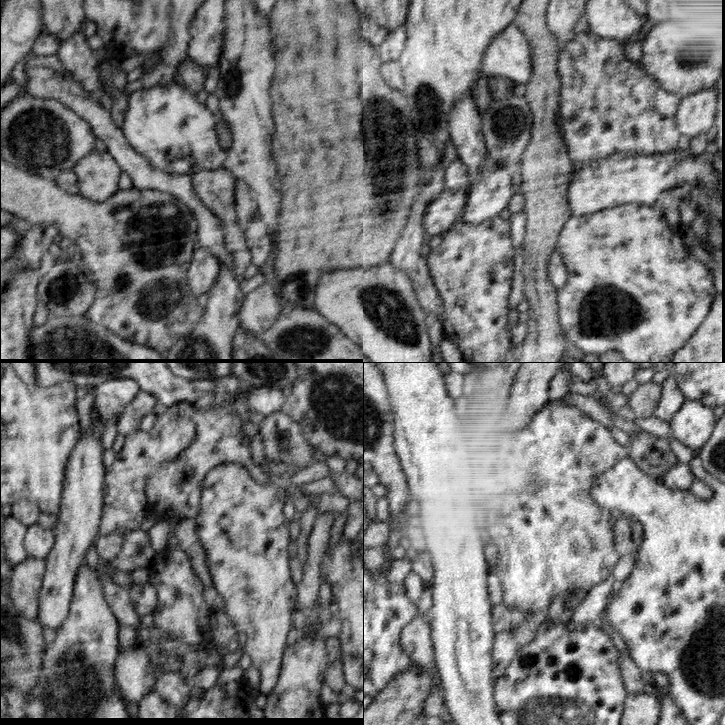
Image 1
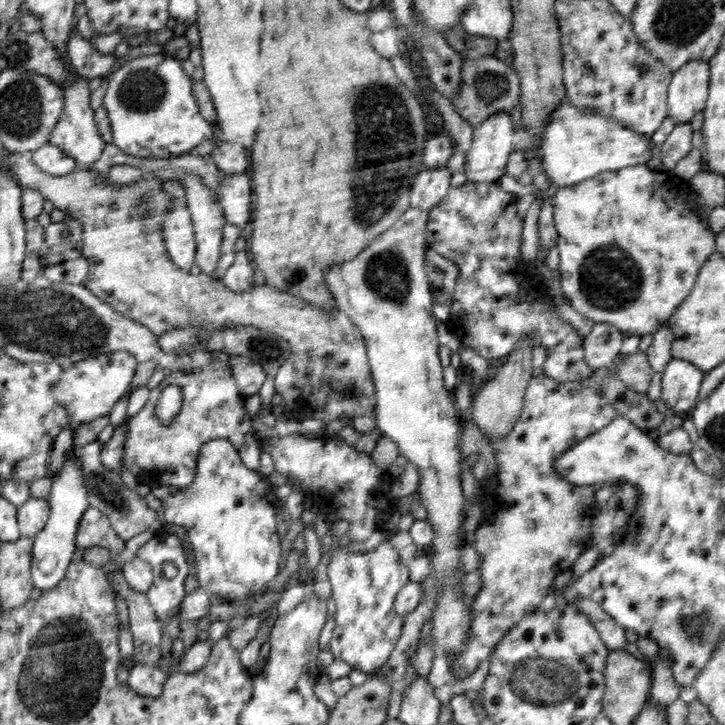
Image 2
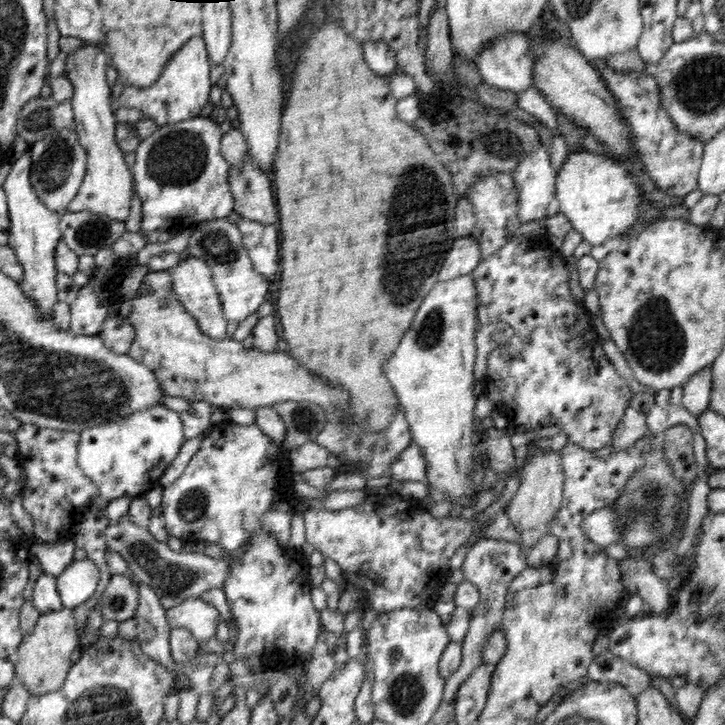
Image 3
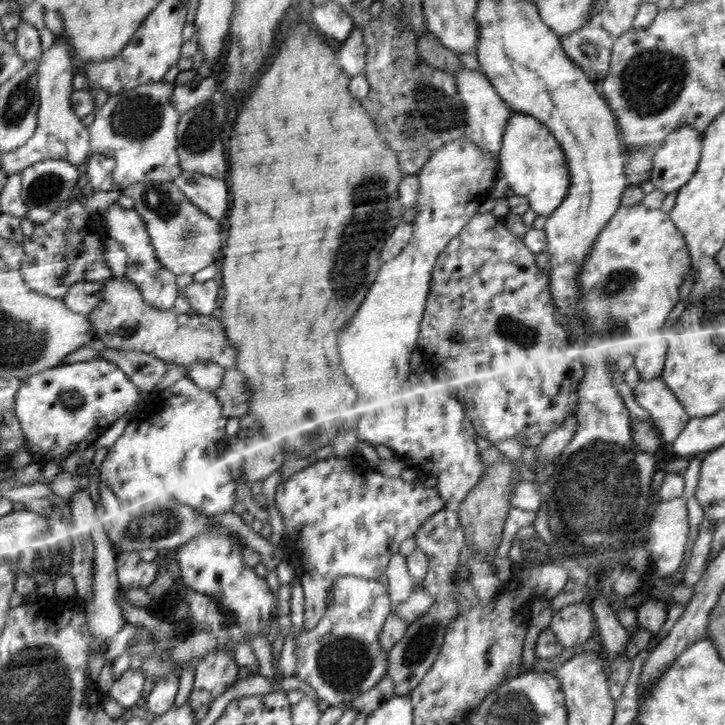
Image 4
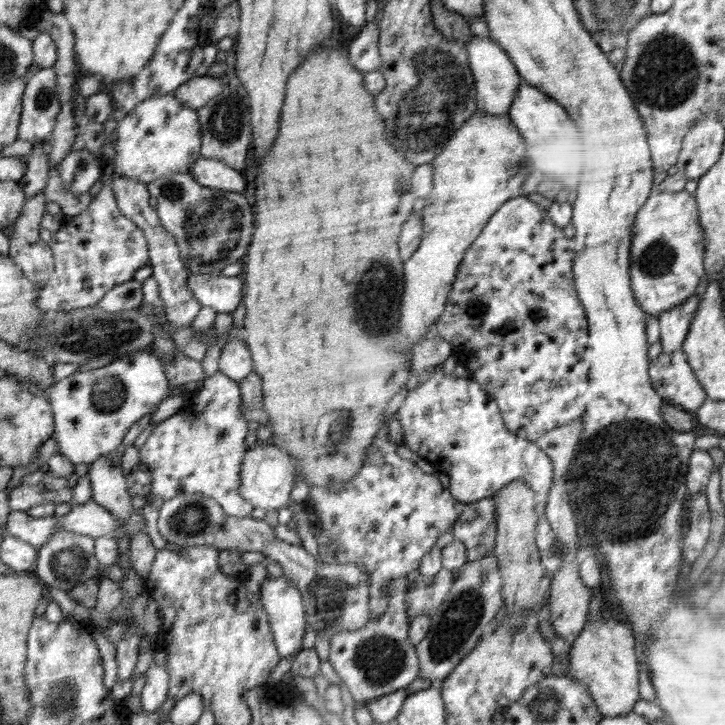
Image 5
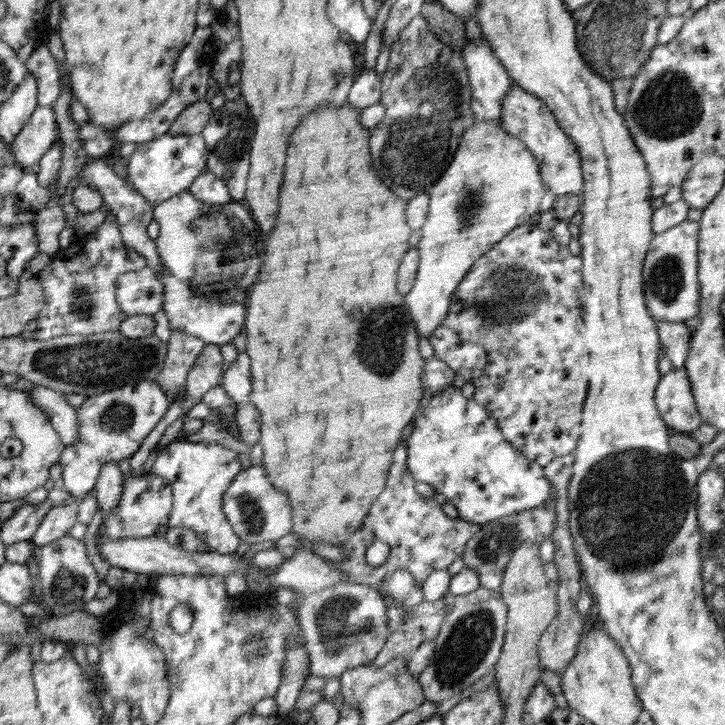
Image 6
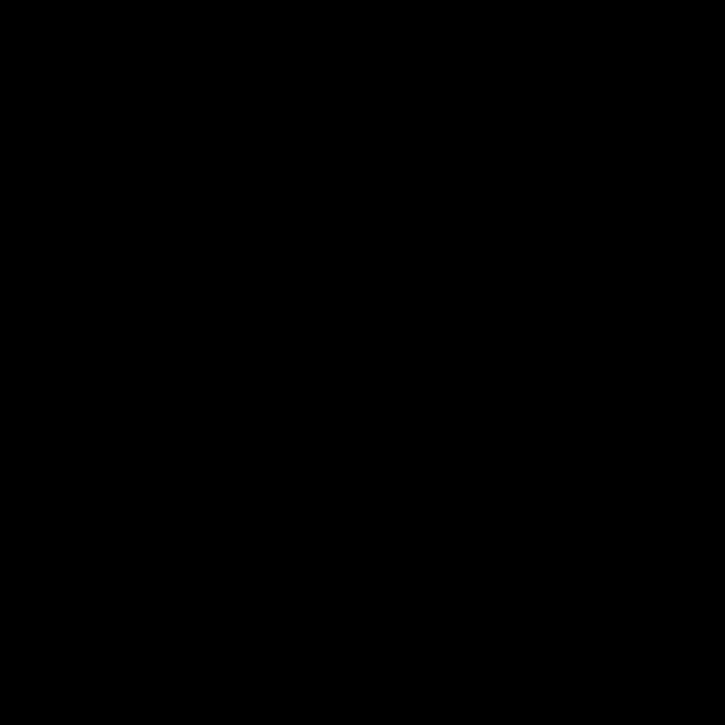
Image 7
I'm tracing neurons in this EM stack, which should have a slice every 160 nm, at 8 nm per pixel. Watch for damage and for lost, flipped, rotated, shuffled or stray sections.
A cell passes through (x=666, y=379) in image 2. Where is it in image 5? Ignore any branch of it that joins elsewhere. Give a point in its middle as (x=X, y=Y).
(x=670, y=376)

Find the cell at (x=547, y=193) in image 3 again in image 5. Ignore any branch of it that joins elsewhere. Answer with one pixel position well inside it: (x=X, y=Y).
(x=497, y=82)

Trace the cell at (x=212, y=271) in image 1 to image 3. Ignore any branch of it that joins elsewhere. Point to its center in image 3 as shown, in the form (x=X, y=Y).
(x=193, y=281)

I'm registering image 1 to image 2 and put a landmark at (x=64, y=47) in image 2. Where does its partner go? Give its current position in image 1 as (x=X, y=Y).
(x=78, y=71)

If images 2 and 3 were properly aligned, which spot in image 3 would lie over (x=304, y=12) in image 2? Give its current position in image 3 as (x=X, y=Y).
(x=337, y=78)

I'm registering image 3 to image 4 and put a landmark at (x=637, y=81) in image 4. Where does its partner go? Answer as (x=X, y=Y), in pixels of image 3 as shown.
(x=677, y=93)

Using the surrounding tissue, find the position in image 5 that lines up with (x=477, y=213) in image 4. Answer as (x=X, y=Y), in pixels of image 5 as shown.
(x=502, y=201)

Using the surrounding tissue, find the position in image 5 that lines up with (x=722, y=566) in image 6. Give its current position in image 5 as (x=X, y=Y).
(x=718, y=537)

